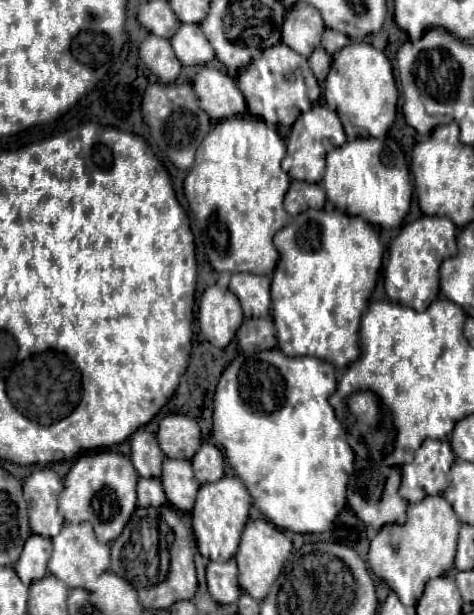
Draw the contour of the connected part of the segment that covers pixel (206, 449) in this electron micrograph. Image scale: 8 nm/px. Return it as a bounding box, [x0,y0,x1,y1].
[192,442,224,484]

